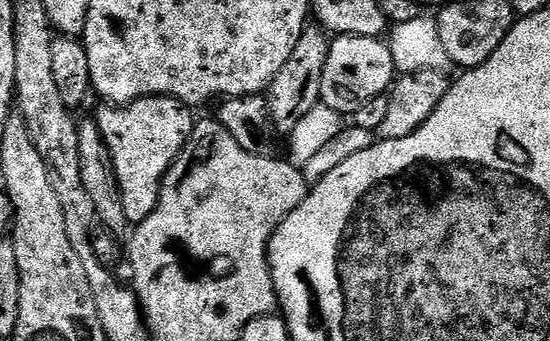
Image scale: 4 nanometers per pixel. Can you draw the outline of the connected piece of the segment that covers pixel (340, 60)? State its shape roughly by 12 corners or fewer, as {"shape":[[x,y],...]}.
{"shape":[[340,37],[324,63],[321,104],[343,115],[393,86],[377,37]]}

